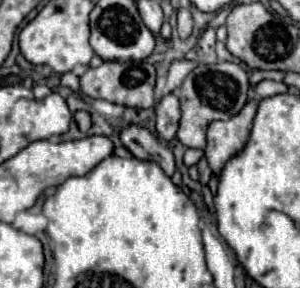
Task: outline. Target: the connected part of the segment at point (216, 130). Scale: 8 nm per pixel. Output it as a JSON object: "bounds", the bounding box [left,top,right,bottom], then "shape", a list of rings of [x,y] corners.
{"bounds":[205,99,257,175],"shape":[[[249,99],[245,103],[245,107],[229,121],[209,123],[205,157],[207,157],[213,173],[219,175],[219,171],[223,169],[227,159],[231,159],[237,151],[243,149],[243,145],[247,143],[255,113],[257,113],[257,101]]]}

